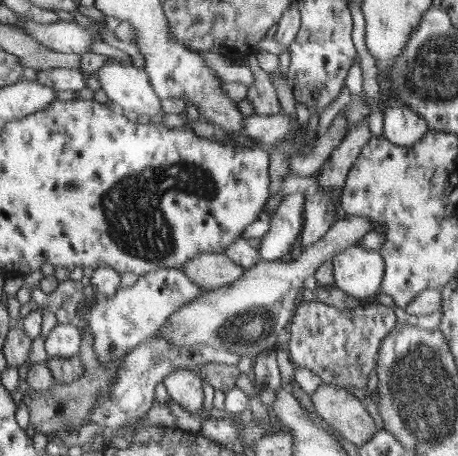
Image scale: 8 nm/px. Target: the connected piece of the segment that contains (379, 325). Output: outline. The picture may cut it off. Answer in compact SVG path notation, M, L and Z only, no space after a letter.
M303 299L289 327L291 341L288 351L294 363L300 367L306 367L317 372L326 383L360 392L366 390L368 384L370 384L370 372L376 366L380 341L396 324L394 309L380 303L368 305L366 308L359 307L357 310L340 310L340 308L329 306L322 301Z

